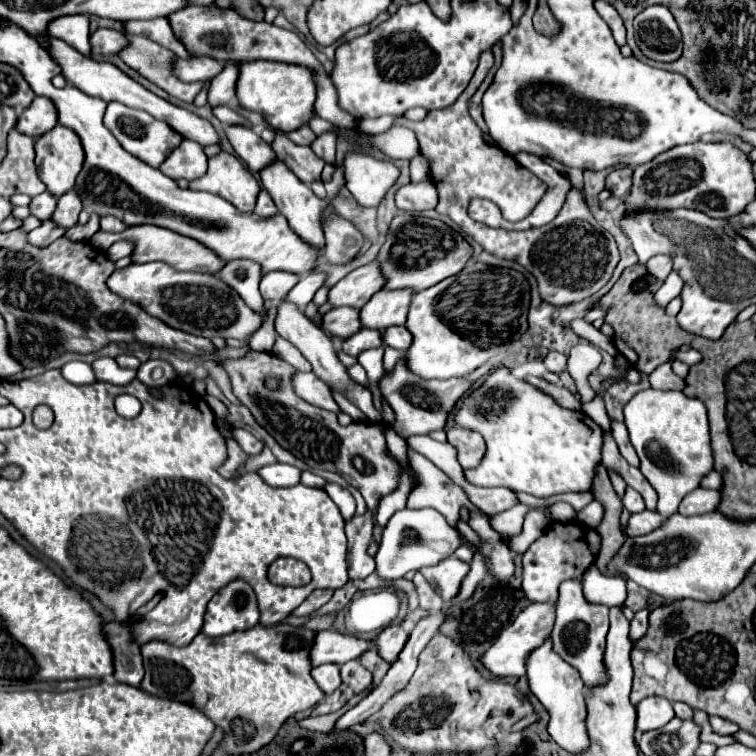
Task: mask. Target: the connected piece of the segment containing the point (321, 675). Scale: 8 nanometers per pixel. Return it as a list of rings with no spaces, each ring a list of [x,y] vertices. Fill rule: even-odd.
[[[321,664],[313,668],[313,678],[321,686],[325,694],[331,694],[333,690],[339,688],[341,684],[341,674],[339,674],[339,664]]]

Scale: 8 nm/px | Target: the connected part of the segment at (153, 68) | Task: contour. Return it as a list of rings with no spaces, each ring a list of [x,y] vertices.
[[[129,36],[129,46],[119,54],[119,58],[129,68],[137,70],[143,78],[157,84],[167,94],[171,94],[183,102],[193,102],[203,86],[201,82],[185,84],[179,78],[175,78],[175,74],[171,70],[171,62],[173,62],[175,54],[143,36]]]

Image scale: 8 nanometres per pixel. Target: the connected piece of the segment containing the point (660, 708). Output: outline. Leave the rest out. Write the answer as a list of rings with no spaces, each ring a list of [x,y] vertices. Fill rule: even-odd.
[[[647,698],[647,700],[641,700],[636,706],[637,720],[635,728],[635,740],[637,740],[642,732],[649,730],[657,730],[657,728],[663,728],[673,716],[673,708],[671,708],[671,702],[665,700],[665,698]]]

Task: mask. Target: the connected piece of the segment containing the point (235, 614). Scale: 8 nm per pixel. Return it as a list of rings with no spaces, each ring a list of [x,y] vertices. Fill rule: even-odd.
[[[233,580],[207,604],[203,634],[225,636],[235,630],[249,630],[259,622],[259,608],[253,588],[245,580]]]

